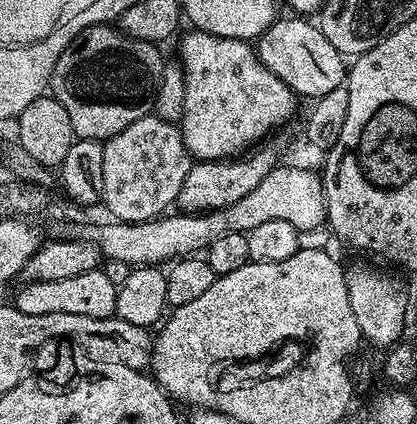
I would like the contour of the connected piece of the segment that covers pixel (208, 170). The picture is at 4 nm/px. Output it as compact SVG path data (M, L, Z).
M264 140L255 148L249 149L243 156L237 156L223 162L193 161L190 172L186 172L186 180L182 184L182 192L178 192L175 205L186 214L206 214L210 210L221 210L246 196L246 192L254 192L270 171L278 165L280 150L272 140Z

